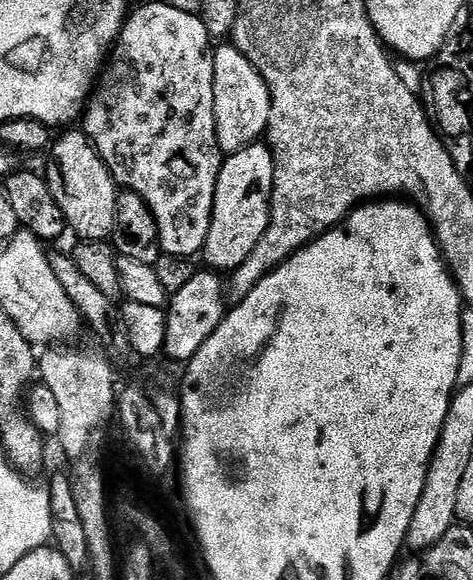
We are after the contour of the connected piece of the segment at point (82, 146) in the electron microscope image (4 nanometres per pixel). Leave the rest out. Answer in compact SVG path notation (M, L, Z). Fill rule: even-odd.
M67 128L62 131L63 134L52 141L49 149L46 151L45 157L47 159L47 172L45 175L46 182L48 184L49 191L53 194L54 200L57 202L57 206L61 208L61 212L64 213L64 220L67 221L67 230L74 236L76 239L85 241L85 242L106 242L110 239L111 233L113 232L113 220L115 219L115 213L117 212L117 200L119 199L121 190L115 181L115 177L109 172L109 168L101 160L101 156L96 152L95 145L87 139L87 135L83 133L82 129L79 128Z

